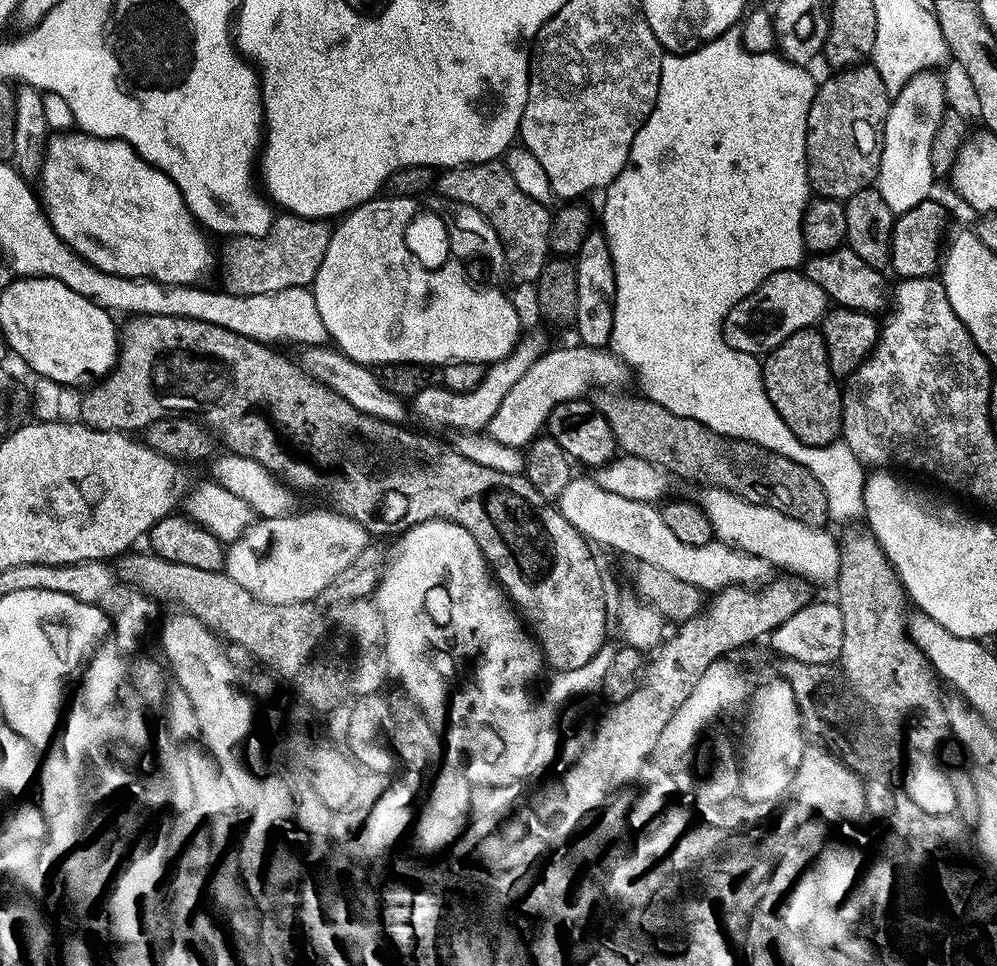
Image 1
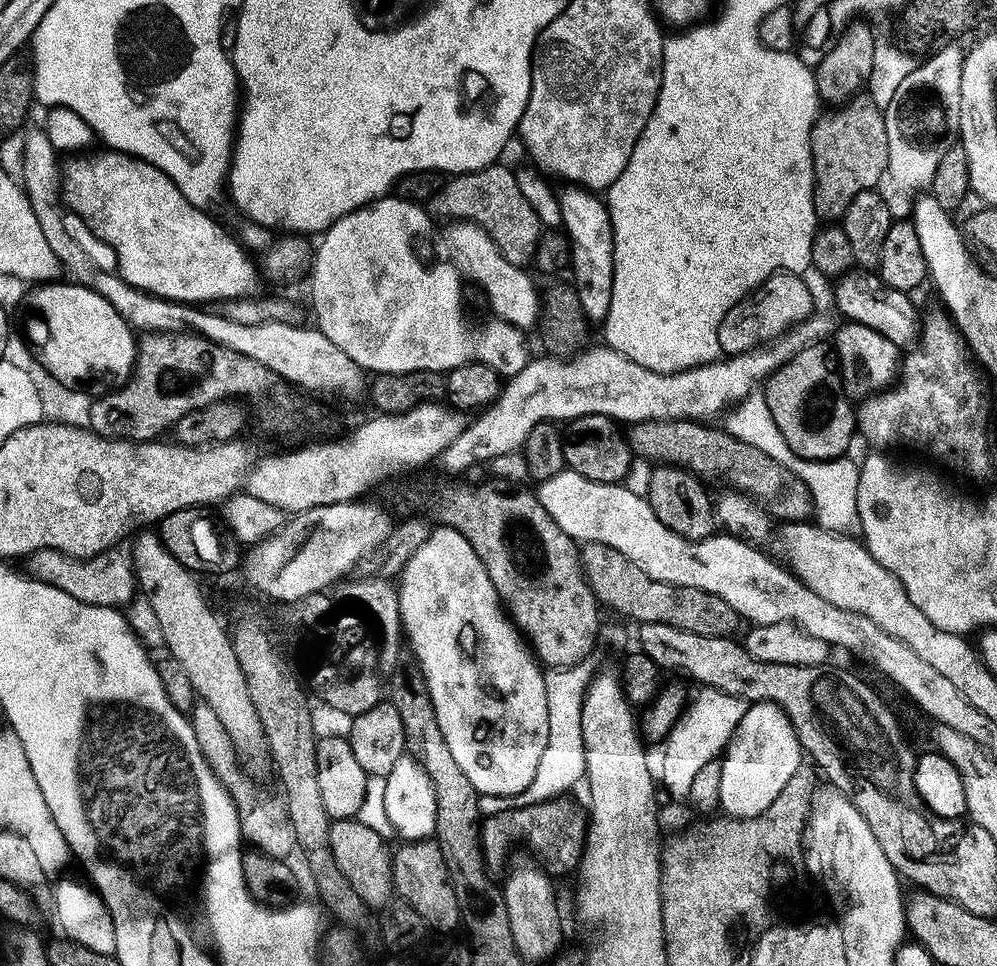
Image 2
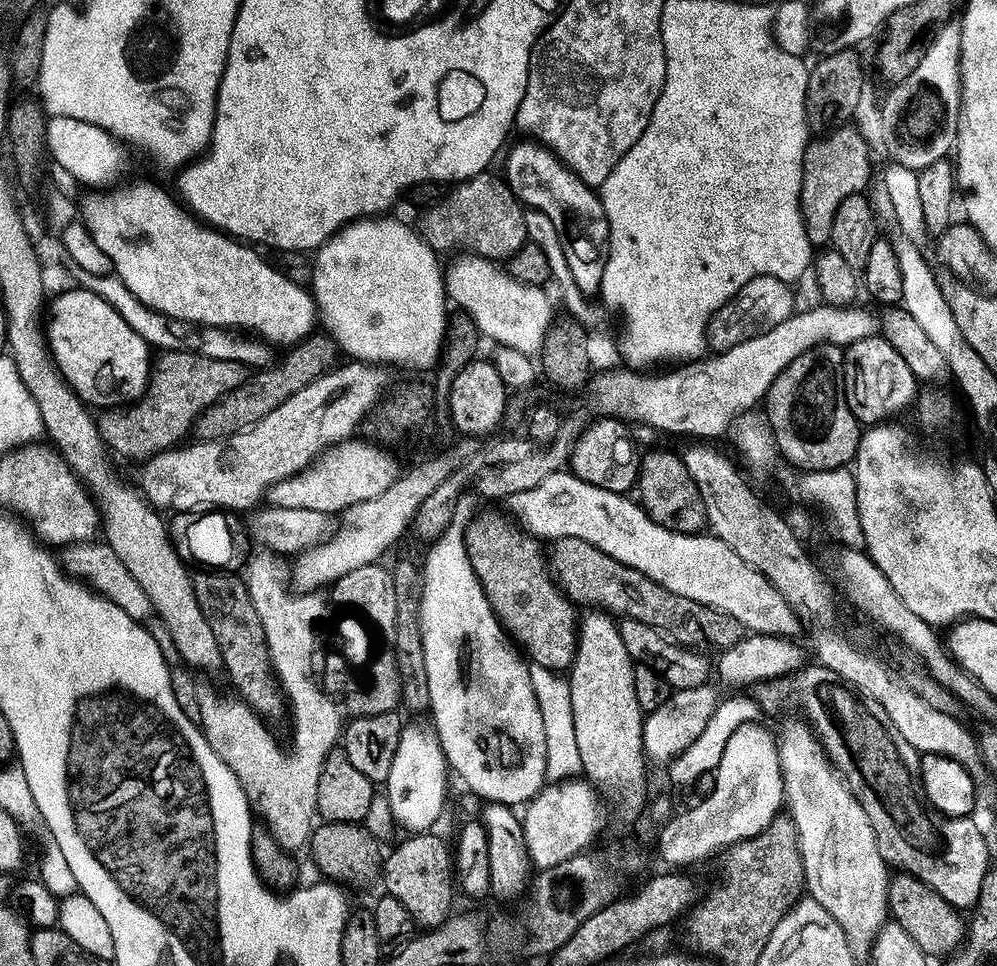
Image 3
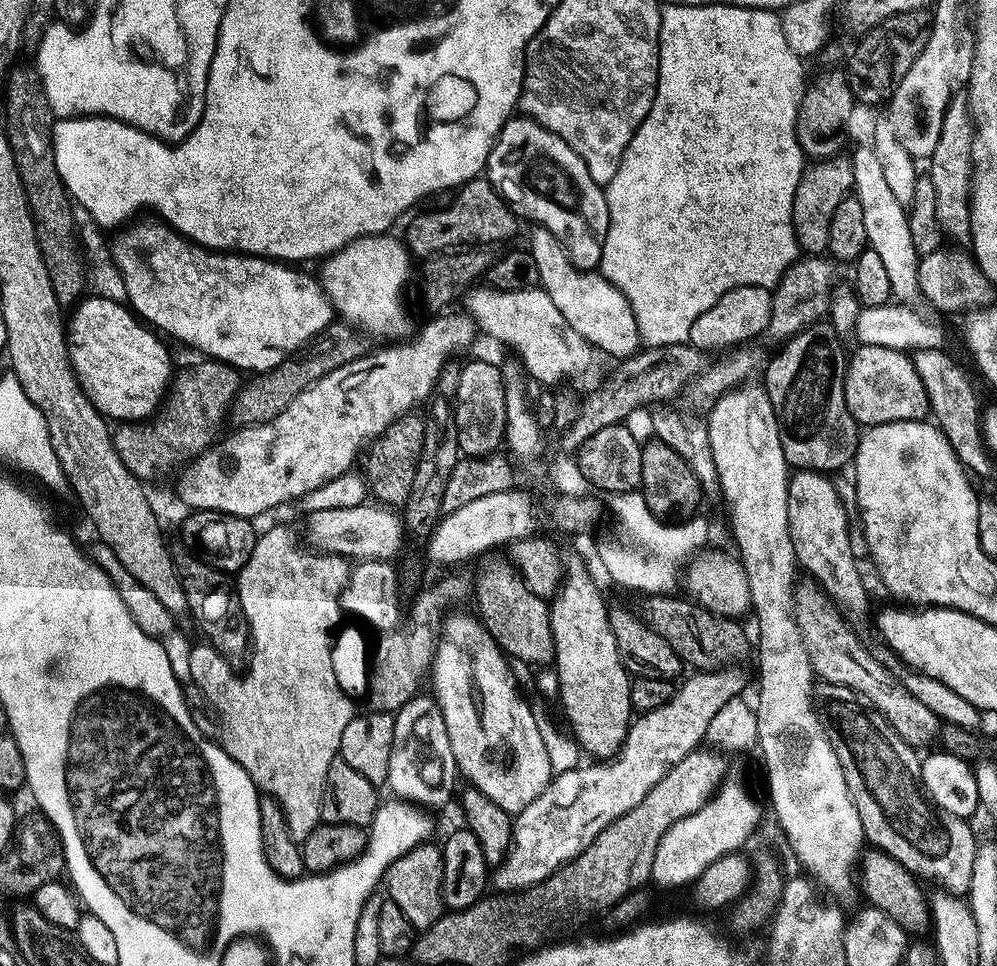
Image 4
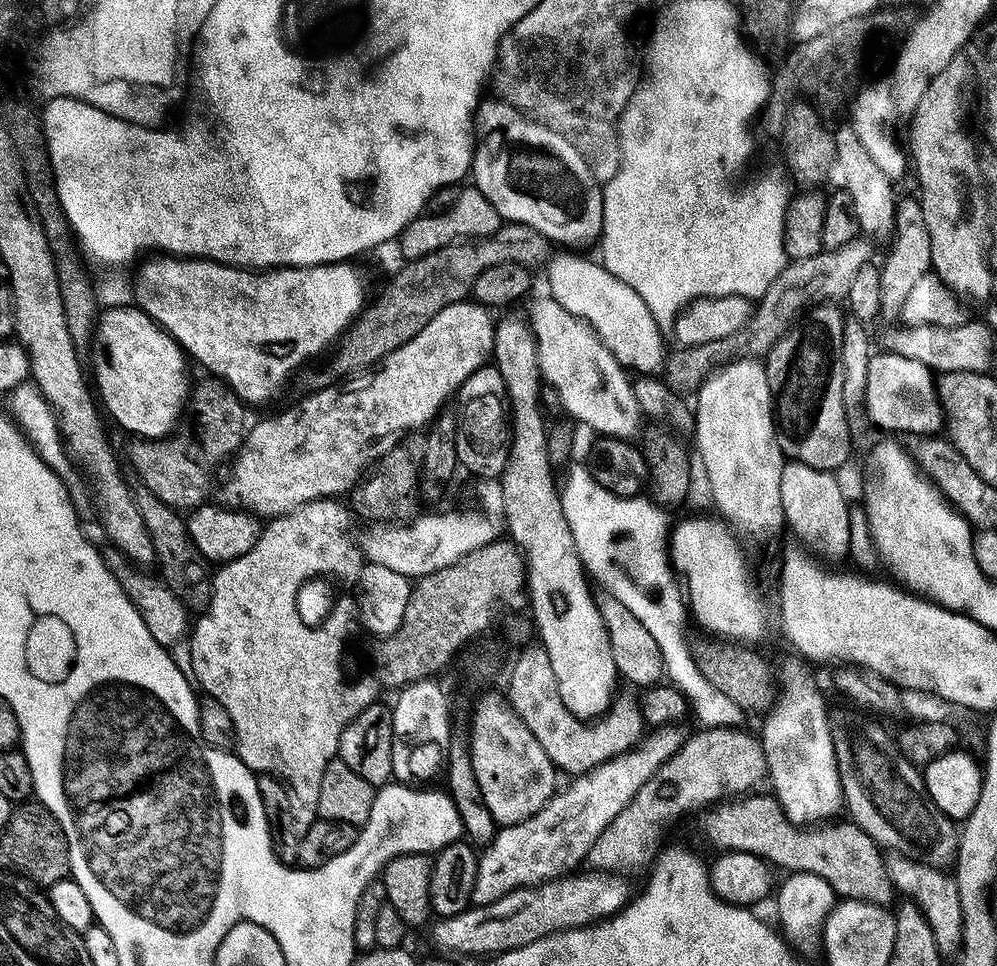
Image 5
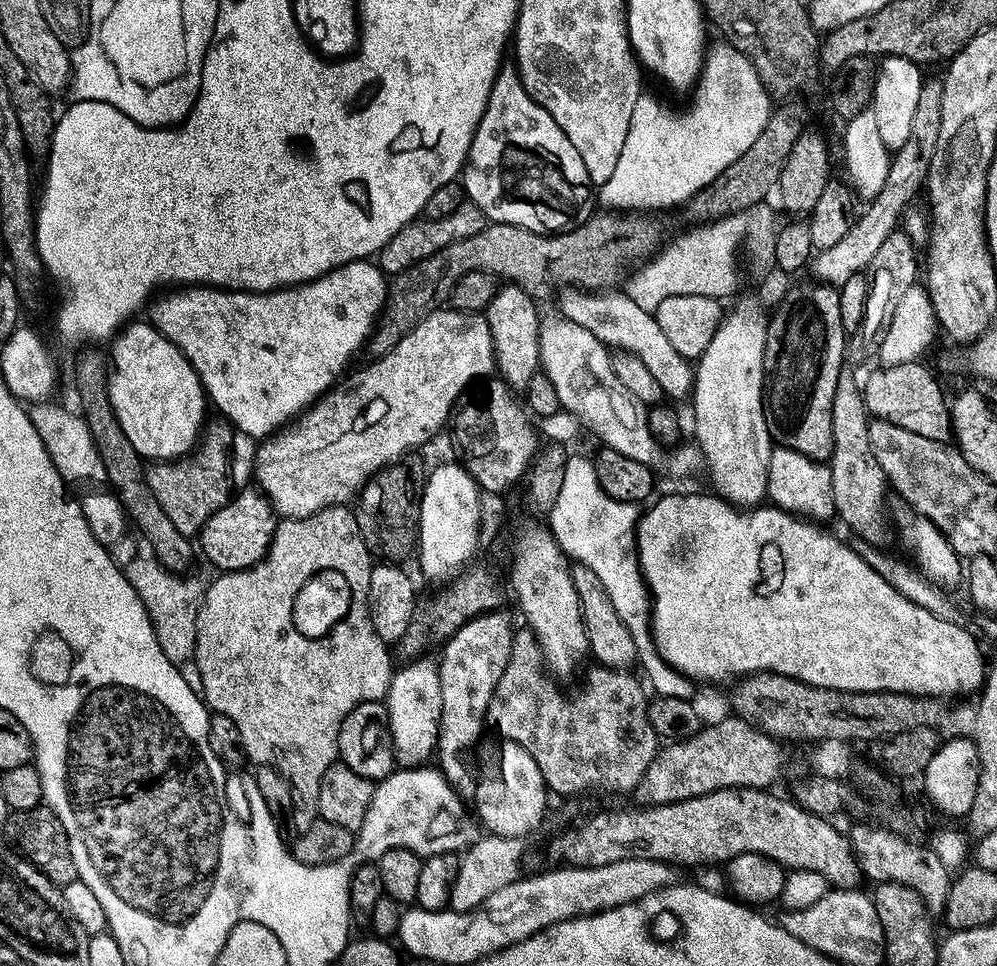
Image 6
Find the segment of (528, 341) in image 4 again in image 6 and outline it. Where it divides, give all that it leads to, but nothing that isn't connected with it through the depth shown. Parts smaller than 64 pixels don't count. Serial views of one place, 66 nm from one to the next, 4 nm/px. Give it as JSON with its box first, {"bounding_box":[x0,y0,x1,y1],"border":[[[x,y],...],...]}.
{"bounding_box":[540,318,702,476],"border":[[[557,318],[553,324],[545,323],[540,330],[540,363],[543,375],[548,376],[550,382],[554,382],[554,390],[558,390],[561,409],[576,416],[581,425],[589,427],[603,447],[618,450],[618,454],[626,454],[626,458],[634,458],[634,462],[647,464],[653,470],[659,469],[664,460],[664,468],[672,476],[692,476],[702,468],[702,453],[695,443],[680,442],[666,451],[665,445],[654,438],[648,425],[648,408],[634,394],[630,394],[630,390],[626,390],[614,372],[609,349],[597,336],[590,334],[590,330],[563,318]]]}

